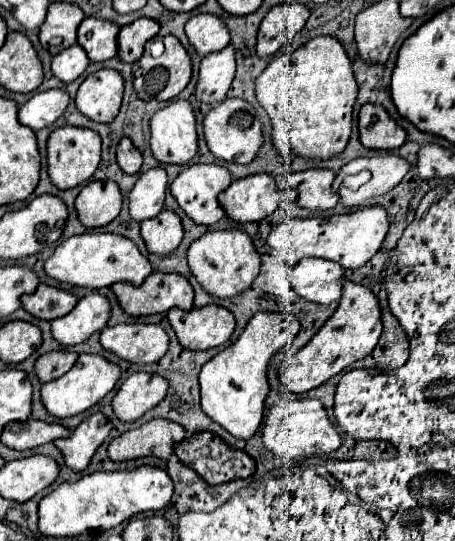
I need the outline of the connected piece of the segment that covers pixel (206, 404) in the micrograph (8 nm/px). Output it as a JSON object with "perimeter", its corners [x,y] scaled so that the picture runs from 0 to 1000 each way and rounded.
{"perimeter":[[[574,575],[543,597],[525,627],[459,664],[442,689],[442,752],[512,808],[552,811],[578,778],[578,745],[591,726],[591,664],[657,616],[657,593],[631,579]]]}

